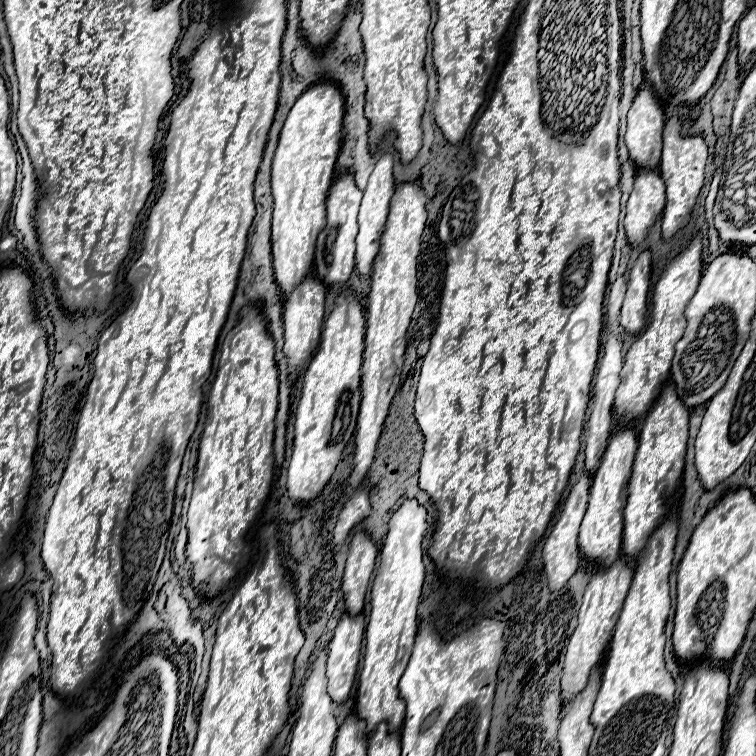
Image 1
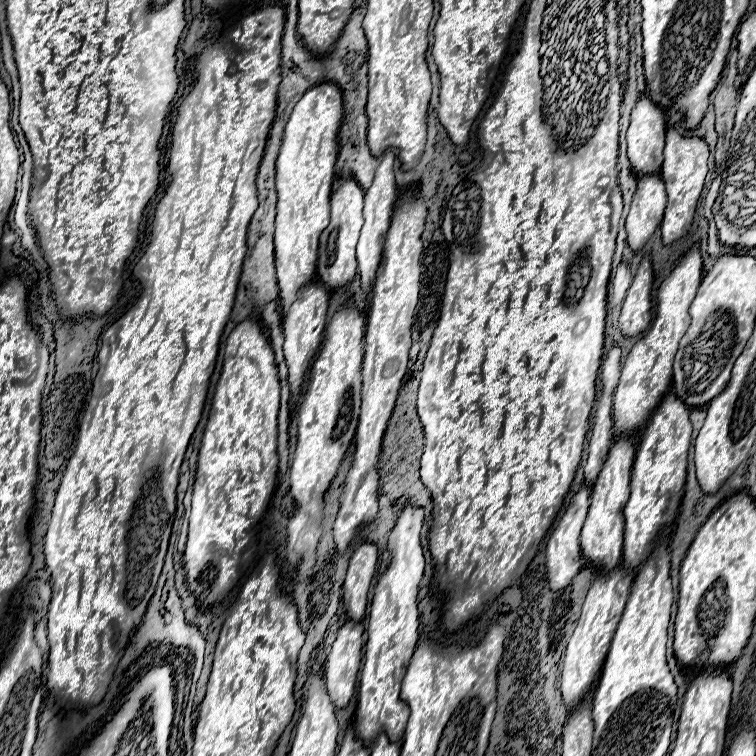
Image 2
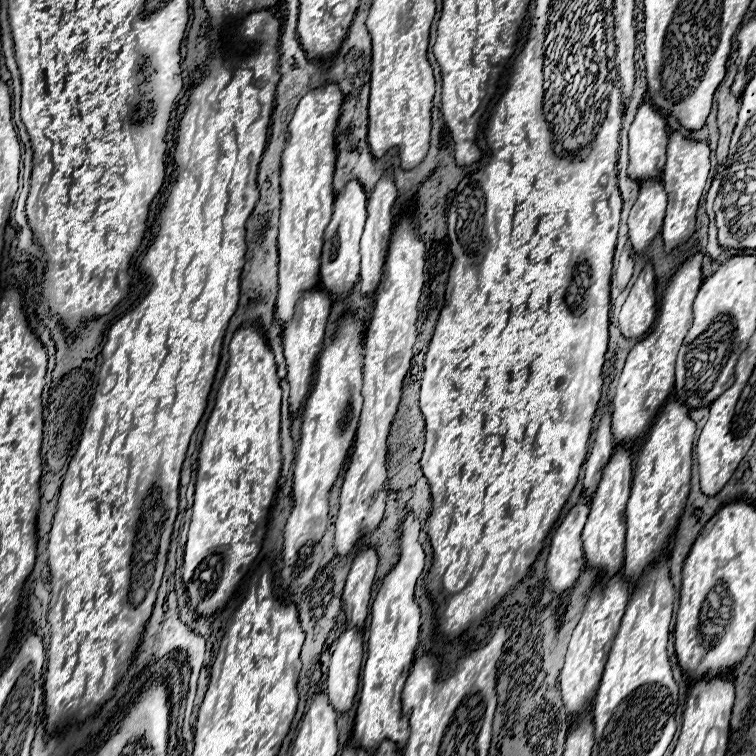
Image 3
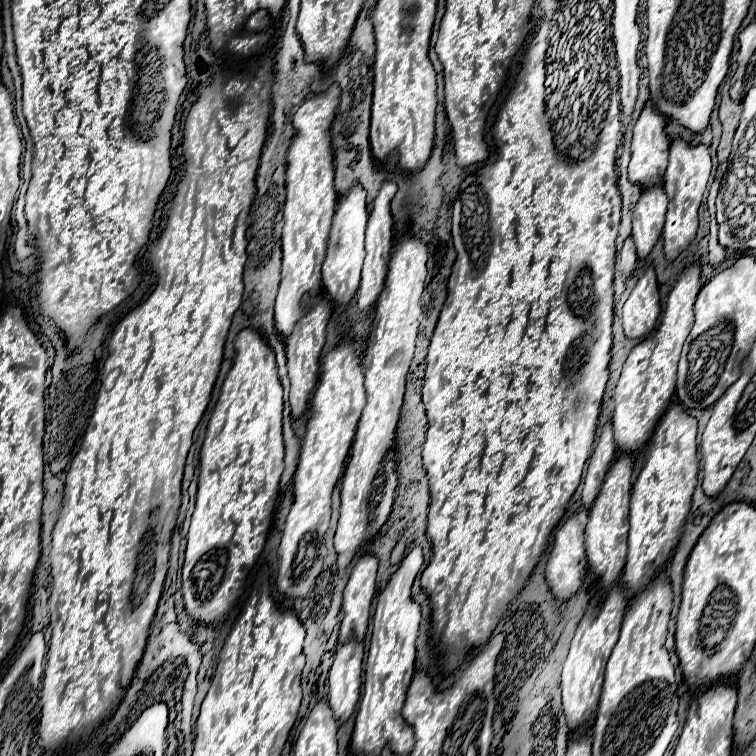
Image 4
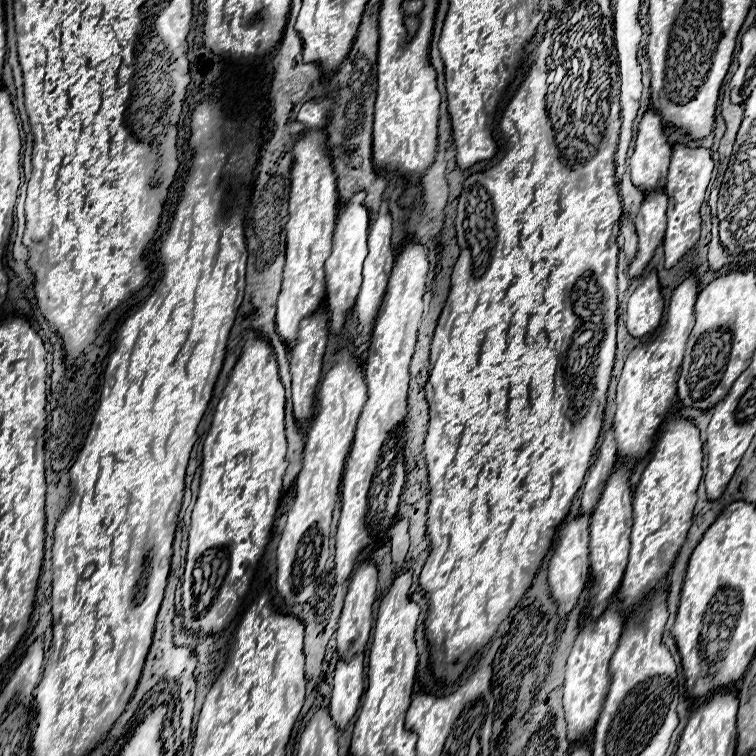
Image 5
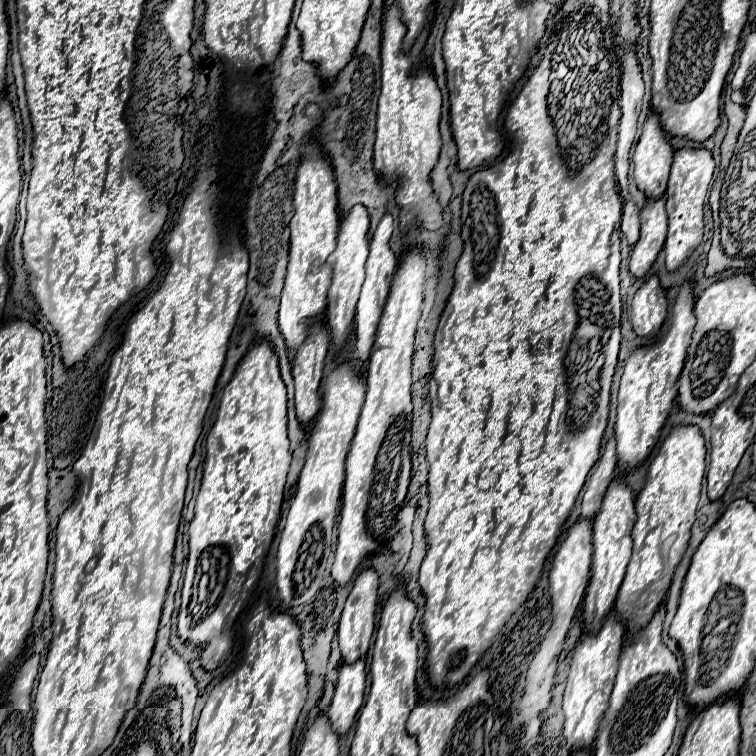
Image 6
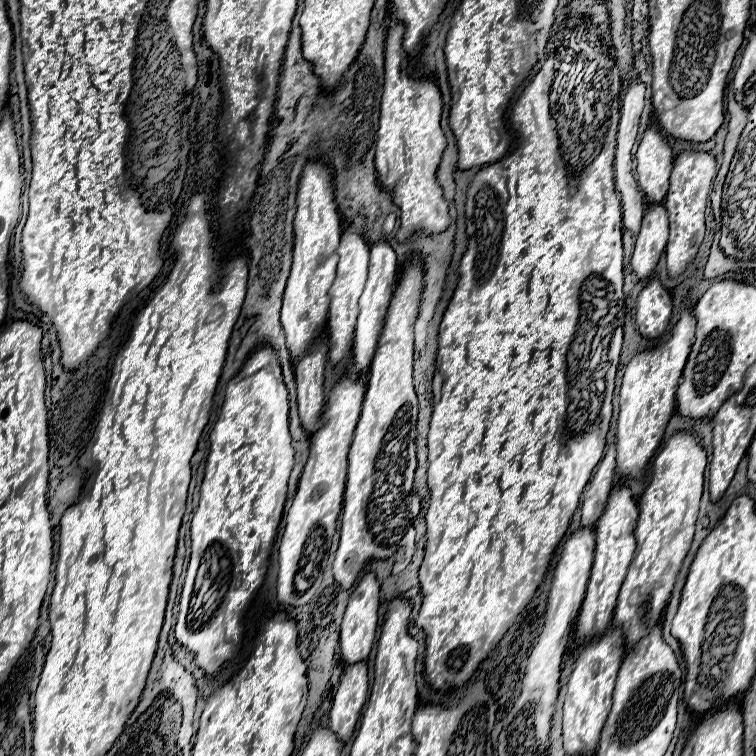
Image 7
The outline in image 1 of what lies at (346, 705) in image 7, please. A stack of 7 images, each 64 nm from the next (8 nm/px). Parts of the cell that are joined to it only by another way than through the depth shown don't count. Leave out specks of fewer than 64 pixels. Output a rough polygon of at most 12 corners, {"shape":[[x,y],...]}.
{"shape":[[344,614],[328,654],[328,694],[342,704],[354,684],[364,616]]}

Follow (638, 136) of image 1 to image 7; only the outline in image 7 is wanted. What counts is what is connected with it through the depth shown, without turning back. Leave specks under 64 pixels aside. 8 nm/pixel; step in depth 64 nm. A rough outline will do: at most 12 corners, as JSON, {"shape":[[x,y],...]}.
{"shape":[[650,122],[636,152],[648,204],[668,192],[672,148]]}

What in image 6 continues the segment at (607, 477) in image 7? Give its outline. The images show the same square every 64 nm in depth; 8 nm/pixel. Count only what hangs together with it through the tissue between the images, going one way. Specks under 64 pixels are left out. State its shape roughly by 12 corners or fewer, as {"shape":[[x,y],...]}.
{"shape":[[610,438],[586,482],[582,518],[600,510],[616,468],[616,440]]}

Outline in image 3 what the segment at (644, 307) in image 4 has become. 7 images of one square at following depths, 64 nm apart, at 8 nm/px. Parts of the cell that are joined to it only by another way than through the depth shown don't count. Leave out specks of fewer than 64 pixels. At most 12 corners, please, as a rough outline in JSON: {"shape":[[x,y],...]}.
{"shape":[[646,262],[622,312],[626,338],[648,332],[656,318],[654,270]]}

